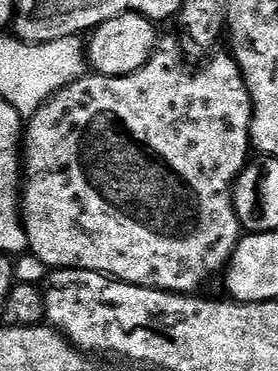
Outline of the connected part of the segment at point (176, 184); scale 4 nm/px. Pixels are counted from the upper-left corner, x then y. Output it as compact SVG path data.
M162 35L158 39L156 47L149 55L149 60L142 68L122 76L96 74L80 76L65 88L60 88L39 106L37 112L28 117L23 128L23 191L19 196L19 211L29 239L28 251L33 252L34 258L39 263L46 264L46 269L91 270L101 272L104 276L112 276L114 280L138 284L144 288L193 294L200 289L197 287L204 280L211 279L217 271L220 273L233 257L237 242L243 235L233 205L233 184L251 156L249 138L249 126L253 121L251 94L247 90L241 71L228 51L214 51L204 63L194 67L197 69L192 72L189 69L192 68L190 61L181 53L180 43L172 35L170 36Z

